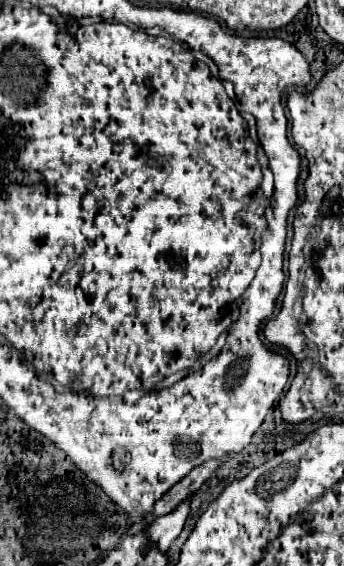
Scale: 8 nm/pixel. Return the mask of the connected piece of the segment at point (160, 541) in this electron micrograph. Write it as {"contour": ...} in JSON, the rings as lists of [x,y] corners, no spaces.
{"contour":[[[190,498],[182,500],[176,510],[172,510],[170,514],[158,516],[150,526],[148,526],[148,536],[152,538],[152,542],[156,546],[160,546],[160,550],[168,550],[168,546],[180,536],[184,522],[190,514]]]}

